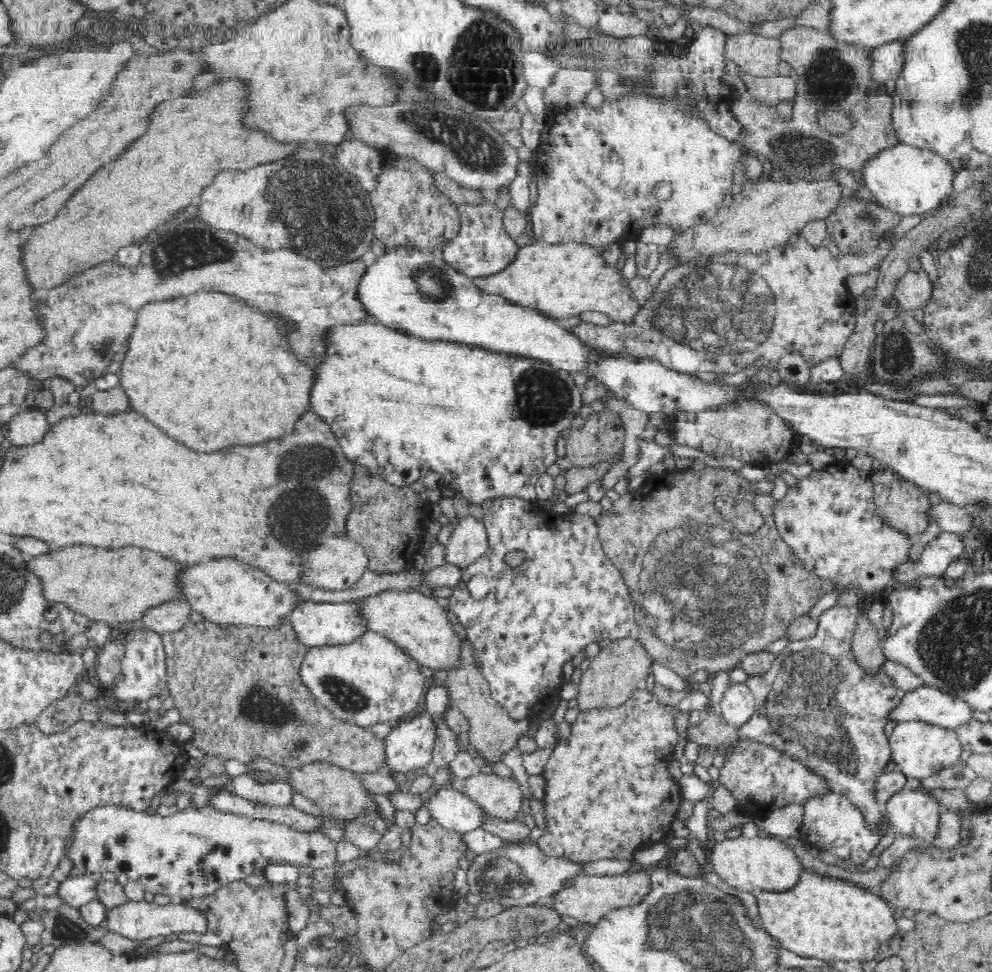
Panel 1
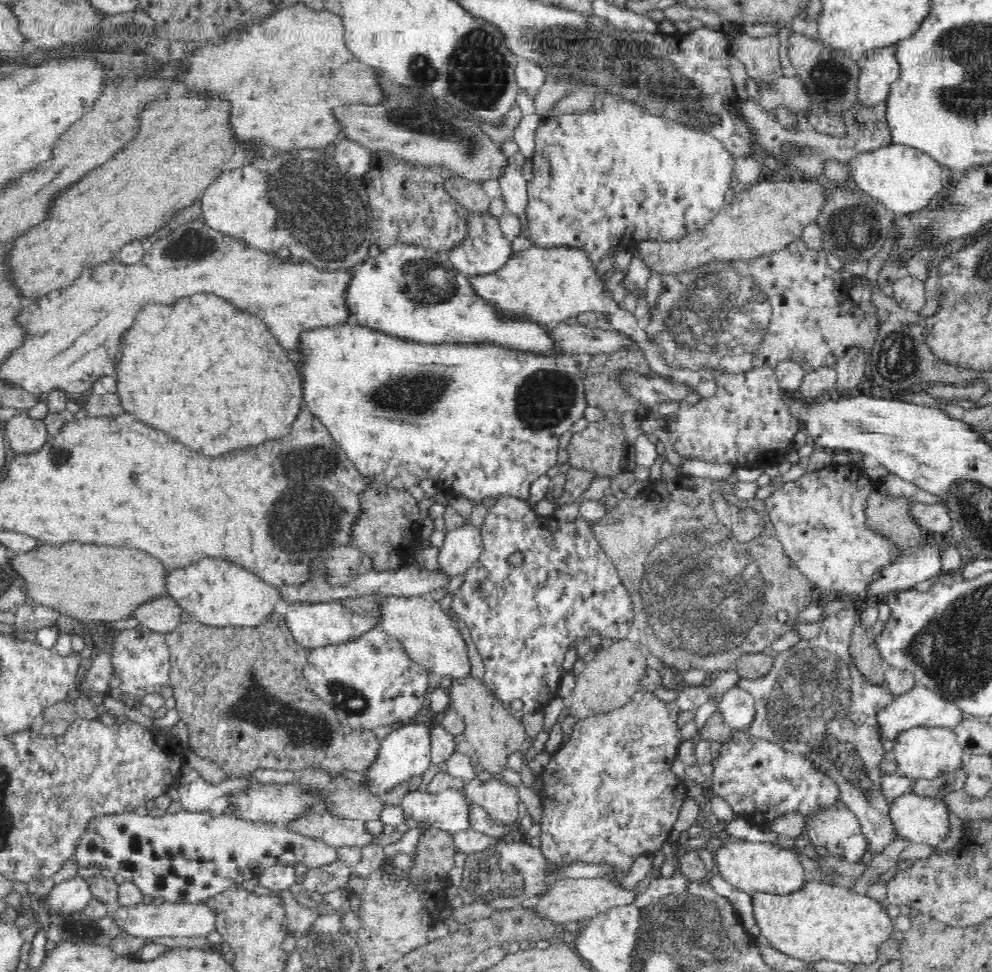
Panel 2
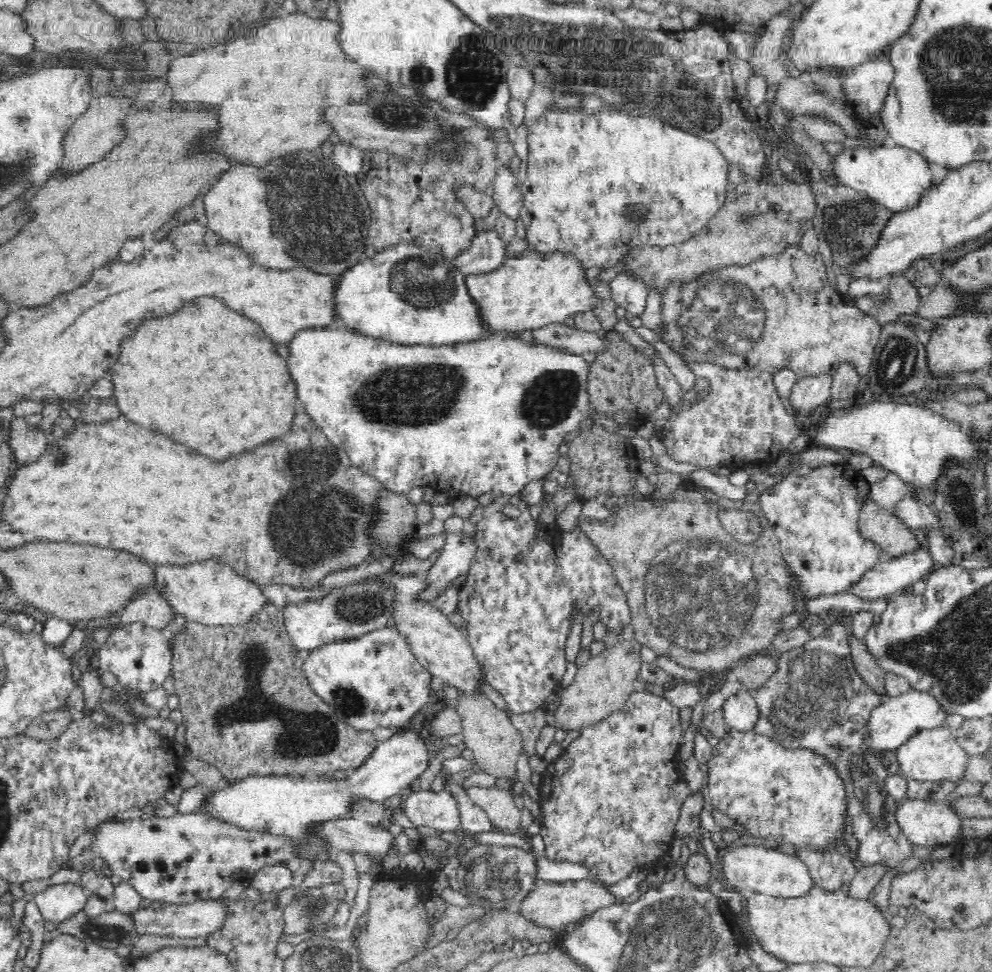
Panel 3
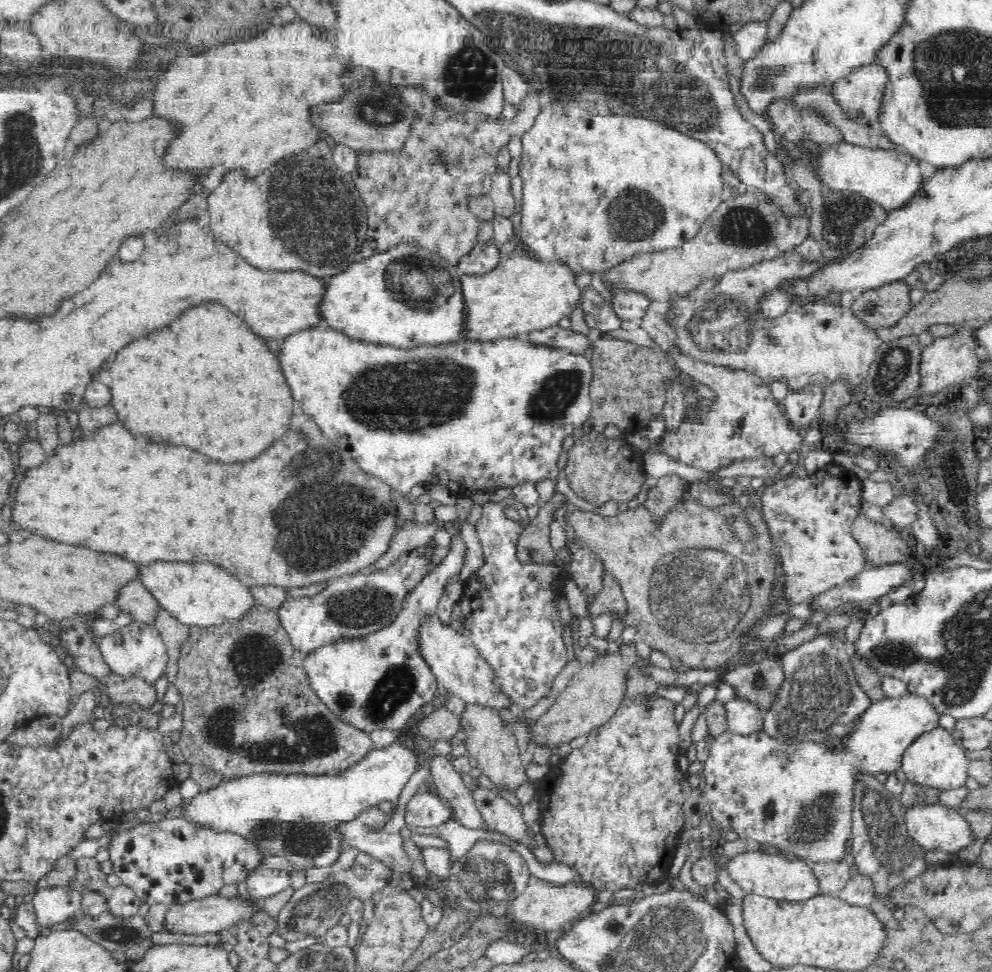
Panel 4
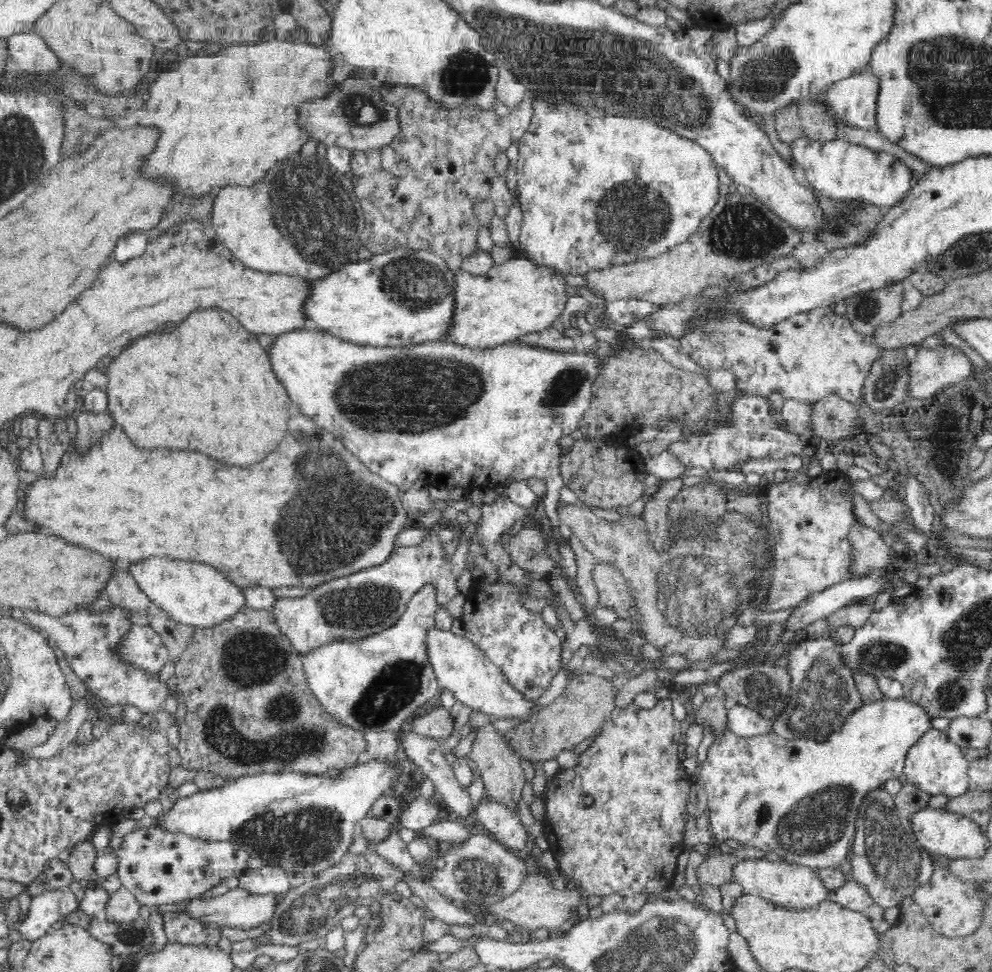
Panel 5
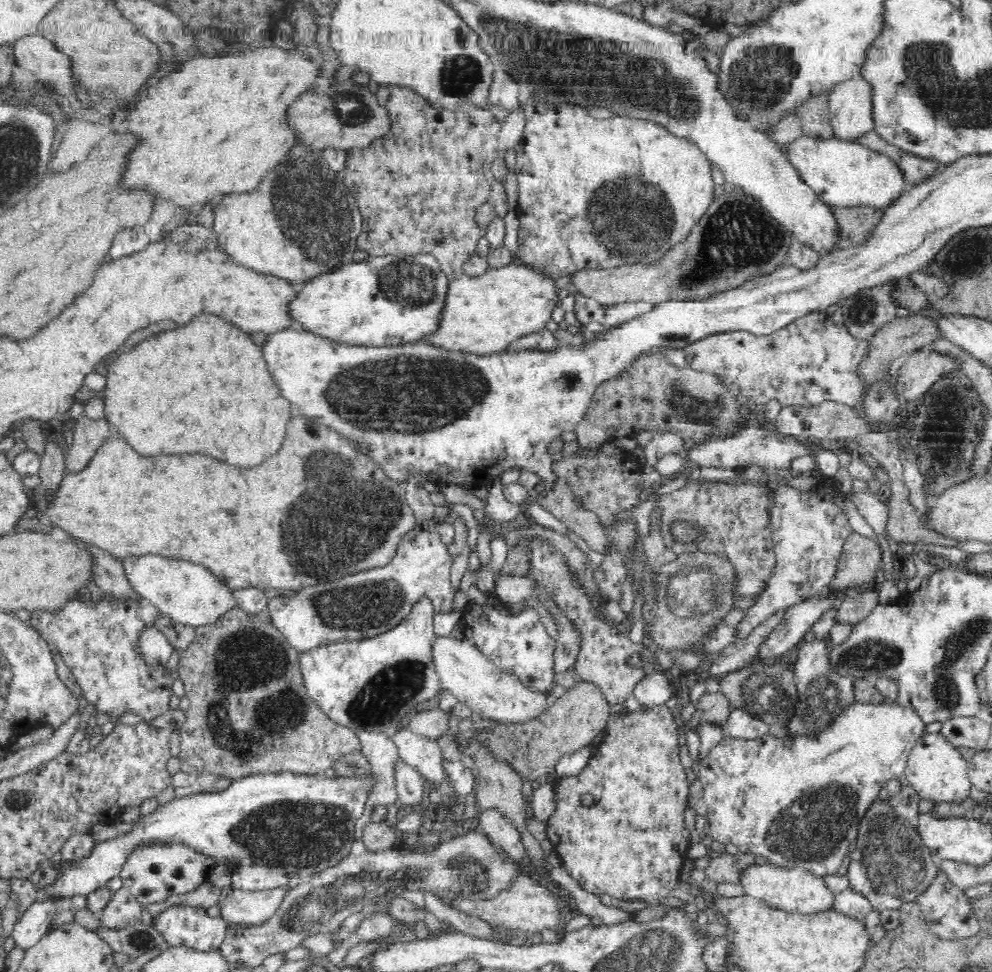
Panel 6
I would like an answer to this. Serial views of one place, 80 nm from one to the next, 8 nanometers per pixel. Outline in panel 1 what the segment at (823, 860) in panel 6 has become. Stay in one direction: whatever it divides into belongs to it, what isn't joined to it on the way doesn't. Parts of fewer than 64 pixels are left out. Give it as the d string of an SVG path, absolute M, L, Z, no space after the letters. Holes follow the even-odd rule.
M926 684L907 692L902 704L890 712L892 722L918 719L952 730L974 718L976 712L962 697ZM744 738L736 748L724 755L723 767L716 784L728 788L734 795L736 804L756 816L764 816L789 802L802 804L807 796L830 791L823 780L810 773L804 764L792 760L783 752Z

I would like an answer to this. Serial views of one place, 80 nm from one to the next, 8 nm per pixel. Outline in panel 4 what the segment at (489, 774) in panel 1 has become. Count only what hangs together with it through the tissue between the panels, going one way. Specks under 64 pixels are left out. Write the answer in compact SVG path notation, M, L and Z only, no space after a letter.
M479 788L472 795L487 830L502 832L520 843L533 845L519 807L512 806L495 789Z

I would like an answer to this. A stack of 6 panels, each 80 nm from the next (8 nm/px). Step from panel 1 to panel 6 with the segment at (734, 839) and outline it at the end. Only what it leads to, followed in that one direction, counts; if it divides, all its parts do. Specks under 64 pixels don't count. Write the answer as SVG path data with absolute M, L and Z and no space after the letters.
M766 862L749 864L739 872L739 883L746 895L766 901L770 906L786 912L815 913L833 906L835 893L823 877L800 867L784 867Z

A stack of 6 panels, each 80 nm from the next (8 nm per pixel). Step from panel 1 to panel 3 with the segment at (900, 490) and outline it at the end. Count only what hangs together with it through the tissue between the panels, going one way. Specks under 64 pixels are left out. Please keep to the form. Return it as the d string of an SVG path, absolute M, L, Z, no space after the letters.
M868 497L859 519L860 532L865 538L882 546L886 560L900 558L923 547L919 534L906 525L899 514L895 513L895 508L883 508Z

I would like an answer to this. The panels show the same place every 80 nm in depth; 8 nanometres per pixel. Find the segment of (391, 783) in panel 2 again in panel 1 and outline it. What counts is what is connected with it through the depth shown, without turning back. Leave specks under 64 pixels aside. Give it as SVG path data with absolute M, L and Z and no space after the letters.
M422 711L414 718L402 718L393 725L384 739L386 743L388 775L401 772L426 771L433 761L436 721L432 713Z

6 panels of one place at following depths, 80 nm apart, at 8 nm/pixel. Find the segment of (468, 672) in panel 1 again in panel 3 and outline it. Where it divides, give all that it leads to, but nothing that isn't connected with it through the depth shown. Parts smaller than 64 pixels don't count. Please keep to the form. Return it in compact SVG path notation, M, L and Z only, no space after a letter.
M478 687L475 692L466 693L457 689L456 707L463 724L463 743L474 754L474 763L480 769L497 778L514 778L516 776L516 764L522 753L522 736L520 729L510 721L510 716L504 710L496 708L496 704L490 701Z

